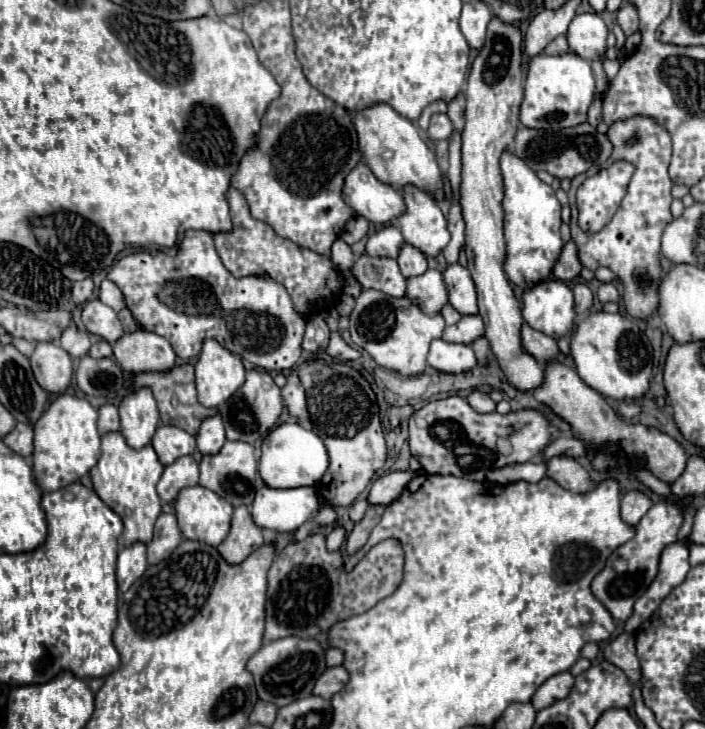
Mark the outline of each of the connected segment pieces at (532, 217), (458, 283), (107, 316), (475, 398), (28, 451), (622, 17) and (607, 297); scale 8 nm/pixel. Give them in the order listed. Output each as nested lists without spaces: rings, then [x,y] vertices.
[[[505,150],[501,154],[501,176],[503,176],[503,202],[501,208],[505,212],[505,262],[503,270],[507,278],[521,286],[529,288],[537,282],[543,282],[549,278],[561,250],[561,204],[555,198],[555,190],[541,182],[537,174],[521,162],[513,152]]]
[[[449,264],[443,270],[445,286],[449,290],[449,304],[459,312],[459,314],[477,314],[477,292],[473,278],[467,268],[461,264]]]
[[[97,298],[85,302],[85,306],[81,310],[81,320],[91,334],[97,334],[97,336],[105,338],[107,342],[115,342],[117,338],[121,338],[125,334],[117,314]]]
[[[473,390],[469,396],[467,396],[467,402],[473,410],[477,412],[493,412],[495,410],[495,402],[489,398],[489,394],[485,392],[479,392],[479,390]]]
[[[17,424],[5,438],[3,442],[19,456],[29,458],[33,454],[33,428],[29,424]]]
[[[625,4],[619,8],[617,12],[617,24],[621,26],[621,30],[625,32],[625,36],[631,36],[633,32],[637,32],[639,28],[639,16],[633,4]]]
[[[609,282],[609,284],[601,284],[599,286],[599,292],[597,292],[597,298],[601,304],[607,304],[607,302],[617,302],[619,300],[619,290]]]

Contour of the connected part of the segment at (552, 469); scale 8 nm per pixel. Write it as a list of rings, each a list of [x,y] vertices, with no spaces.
[[[561,456],[561,458],[549,458],[545,462],[547,466],[547,476],[553,478],[559,486],[573,490],[573,492],[587,492],[593,488],[593,482],[589,480],[589,474],[585,472],[585,468],[569,456]]]

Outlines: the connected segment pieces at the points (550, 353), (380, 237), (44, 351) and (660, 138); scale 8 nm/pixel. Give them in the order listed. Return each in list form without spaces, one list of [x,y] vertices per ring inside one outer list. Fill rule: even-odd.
[[[527,324],[521,326],[521,346],[539,364],[545,364],[545,362],[553,360],[557,356],[557,352],[559,352],[557,342],[551,336],[547,336],[543,332],[537,332],[537,330],[529,328]]]
[[[385,226],[379,232],[371,234],[365,250],[369,256],[387,256],[387,258],[397,258],[399,246],[403,244],[403,236],[397,226]]]
[[[39,342],[31,354],[31,368],[39,386],[51,394],[61,394],[71,382],[71,356],[55,342]]]
[[[629,118],[623,122],[615,122],[609,126],[607,132],[609,142],[613,144],[613,152],[607,160],[607,164],[625,160],[633,164],[635,172],[631,176],[627,194],[623,198],[623,204],[611,218],[611,222],[605,226],[605,230],[597,234],[585,234],[577,226],[577,210],[575,210],[575,192],[579,184],[587,178],[587,174],[579,174],[571,180],[569,190],[569,206],[571,206],[571,240],[577,246],[579,262],[583,266],[607,266],[615,276],[621,278],[625,284],[625,306],[627,312],[633,318],[647,320],[651,314],[655,314],[659,304],[659,282],[661,282],[661,266],[659,266],[659,246],[661,246],[661,234],[665,226],[673,220],[671,216],[671,178],[669,178],[669,162],[671,162],[671,138],[665,128],[661,128],[651,118]],[[635,138],[637,144],[625,144]]]

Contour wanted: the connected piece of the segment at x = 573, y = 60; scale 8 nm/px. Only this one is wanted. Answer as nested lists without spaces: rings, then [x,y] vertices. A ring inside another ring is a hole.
[[[537,54],[529,60],[525,98],[519,108],[519,120],[527,128],[539,130],[561,130],[561,126],[577,126],[587,120],[587,108],[595,96],[595,78],[591,72],[591,62],[579,54],[547,56]]]

